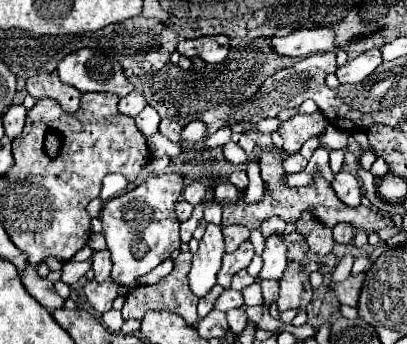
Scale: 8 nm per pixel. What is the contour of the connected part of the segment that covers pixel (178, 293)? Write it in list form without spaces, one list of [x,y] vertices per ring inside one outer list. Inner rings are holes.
[[[181,252],[174,261],[174,268],[167,278],[163,278],[161,282],[153,284],[153,286],[135,286],[123,304],[123,320],[141,320],[145,316],[145,312],[149,310],[167,310],[167,312],[175,312],[179,316],[183,316],[183,320],[189,326],[195,326],[199,320],[197,314],[197,305],[199,298],[193,294],[193,290],[189,287],[189,271],[192,264],[193,255],[191,252]]]

